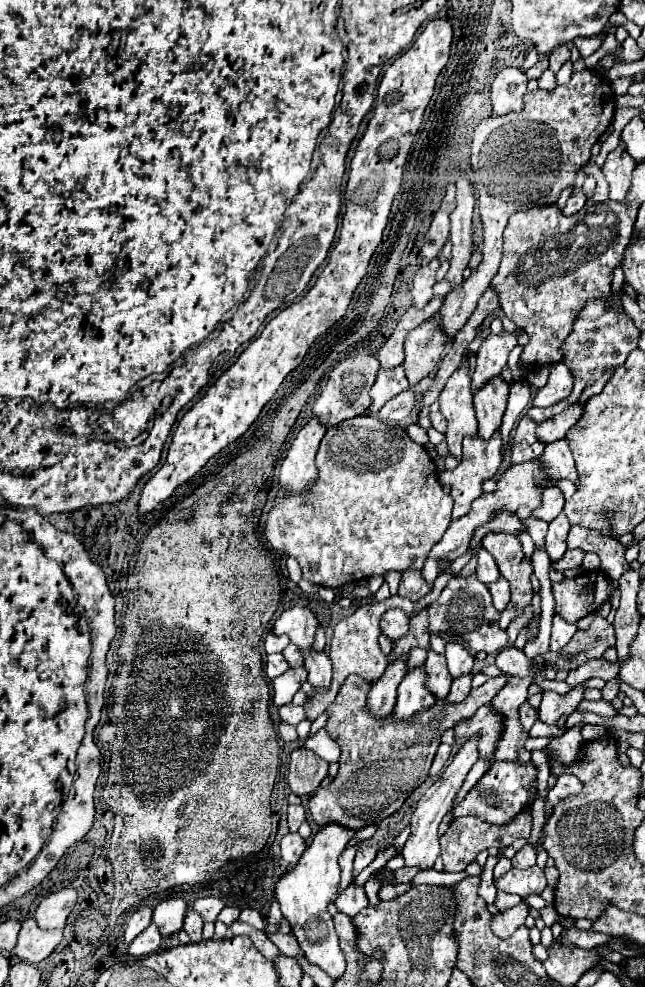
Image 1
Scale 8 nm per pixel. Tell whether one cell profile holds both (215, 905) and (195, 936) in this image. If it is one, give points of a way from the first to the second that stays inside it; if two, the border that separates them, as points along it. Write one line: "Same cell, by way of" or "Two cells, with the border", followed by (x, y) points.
Two cells, with the border (191, 909), (194, 909), (196, 910), (196, 912), (199, 912), (200, 916), (202, 917), (202, 920), (205, 923)

